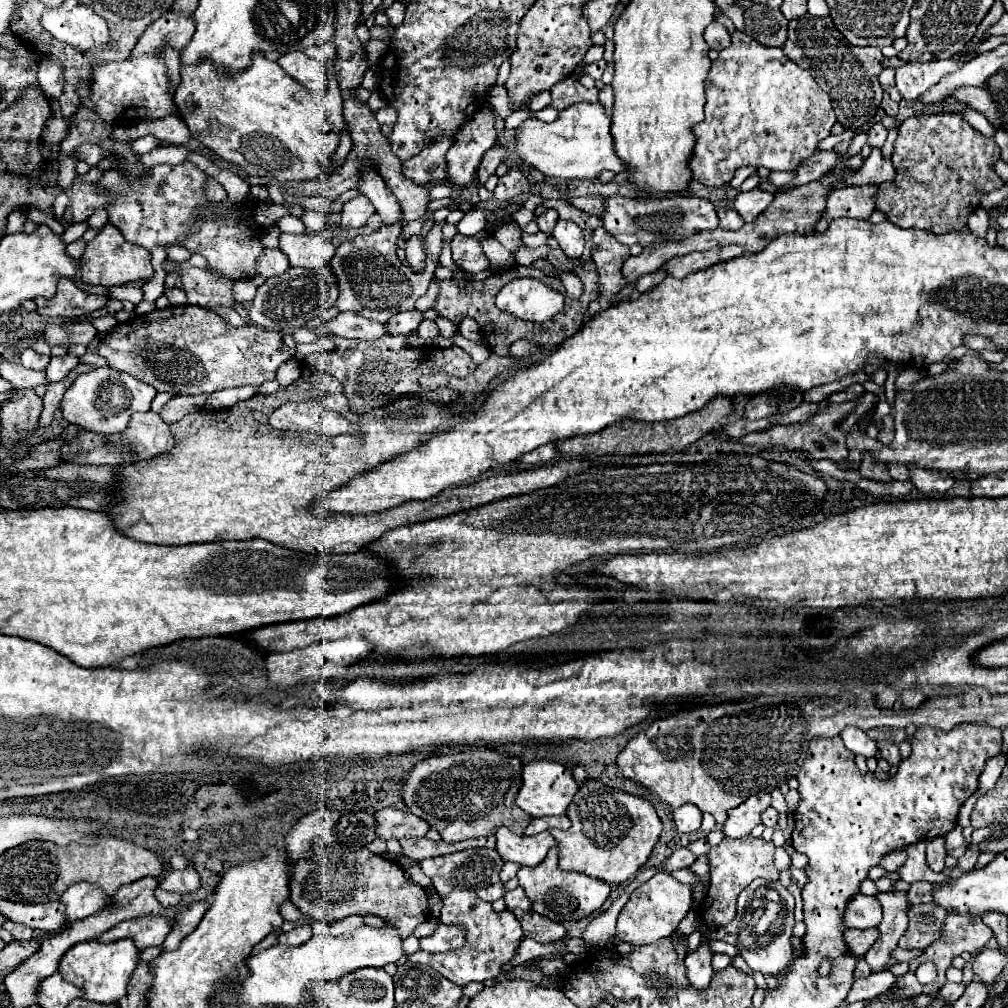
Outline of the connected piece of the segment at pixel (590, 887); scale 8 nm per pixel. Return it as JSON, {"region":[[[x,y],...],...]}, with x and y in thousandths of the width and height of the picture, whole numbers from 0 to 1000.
{"region":[[[548,841],[538,857],[530,861],[516,861],[514,873],[524,893],[528,895],[528,903],[542,911],[548,911],[550,915],[571,915],[585,909],[603,893],[605,887],[605,879],[601,875],[595,875],[573,865],[558,865],[554,861],[554,841]]]}

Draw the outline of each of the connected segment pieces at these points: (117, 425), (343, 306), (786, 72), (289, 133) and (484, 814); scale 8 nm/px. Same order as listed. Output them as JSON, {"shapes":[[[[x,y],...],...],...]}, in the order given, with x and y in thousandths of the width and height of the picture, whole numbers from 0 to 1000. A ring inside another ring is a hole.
{"shapes":[[[[95,365],[91,369],[79,371],[71,383],[65,387],[60,407],[69,421],[75,421],[83,427],[99,429],[99,431],[115,431],[127,423],[127,417],[133,409],[147,409],[149,401],[155,393],[155,387],[129,371],[111,367],[111,365]]],[[[437,219],[423,235],[423,266],[420,272],[411,272],[405,264],[401,264],[393,254],[393,236],[395,236],[395,224],[379,224],[373,230],[357,232],[353,236],[341,238],[333,252],[329,254],[329,270],[335,278],[335,298],[333,306],[337,310],[353,310],[355,313],[367,315],[371,319],[385,319],[395,310],[411,308],[411,300],[423,292],[425,282],[431,274],[436,261],[438,247],[438,225],[440,219]]],[[[730,30],[726,34],[726,44],[706,62],[700,79],[700,117],[688,125],[688,133],[692,137],[685,161],[688,179],[702,187],[714,187],[728,177],[734,165],[788,169],[798,157],[804,157],[810,151],[810,143],[823,133],[827,123],[829,115],[821,93],[813,89],[810,79],[798,67],[782,60],[774,48],[756,46],[742,34]]],[[[252,54],[250,65],[230,75],[214,71],[212,63],[204,60],[194,65],[181,65],[179,73],[181,81],[173,93],[179,115],[188,127],[190,137],[210,147],[218,157],[240,165],[246,173],[278,181],[313,179],[317,175],[323,179],[333,171],[335,161],[331,161],[331,151],[335,147],[335,133],[319,109],[317,97],[306,93],[306,89],[296,85],[296,81],[290,81],[290,77],[286,77],[274,62],[264,60],[262,54]]],[[[472,742],[419,754],[405,768],[399,790],[405,804],[421,812],[427,821],[435,823],[440,835],[456,835],[464,831],[484,829],[496,819],[506,821],[510,827],[520,827],[528,810],[510,798],[516,780],[516,752],[496,748],[486,742]]]]}

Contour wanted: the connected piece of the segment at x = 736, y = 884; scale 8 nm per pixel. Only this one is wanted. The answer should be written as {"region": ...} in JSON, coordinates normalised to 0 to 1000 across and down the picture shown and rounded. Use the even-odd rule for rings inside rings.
{"region":[[[742,827],[738,831],[725,832],[719,830],[712,839],[706,839],[704,851],[704,883],[696,895],[694,909],[696,915],[704,921],[716,921],[726,915],[730,909],[730,893],[736,881],[740,881],[748,871],[760,871],[762,875],[772,873],[772,863],[768,861],[770,840],[766,835],[758,835],[756,831],[748,831]]]}

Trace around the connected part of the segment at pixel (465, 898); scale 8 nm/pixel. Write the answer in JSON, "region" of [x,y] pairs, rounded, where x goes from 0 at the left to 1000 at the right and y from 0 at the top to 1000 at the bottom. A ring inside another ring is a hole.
{"region":[[[450,883],[440,891],[440,901],[437,907],[438,917],[454,917],[464,923],[462,938],[448,944],[437,944],[437,946],[425,946],[425,944],[413,944],[407,946],[405,952],[419,954],[429,958],[433,964],[437,964],[440,970],[452,974],[454,978],[462,978],[464,974],[484,974],[494,970],[498,964],[498,958],[504,956],[510,946],[514,944],[514,938],[518,935],[518,919],[512,913],[512,909],[506,903],[492,905],[486,895],[480,895],[472,889],[470,883]]]}

